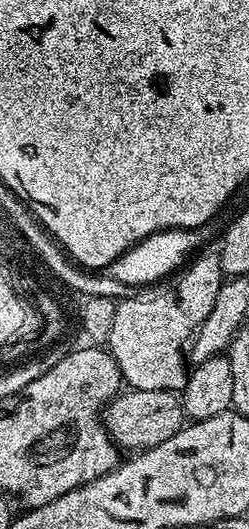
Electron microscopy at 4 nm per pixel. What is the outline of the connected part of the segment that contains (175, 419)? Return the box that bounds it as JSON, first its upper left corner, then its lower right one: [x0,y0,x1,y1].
[102,388,186,450]

